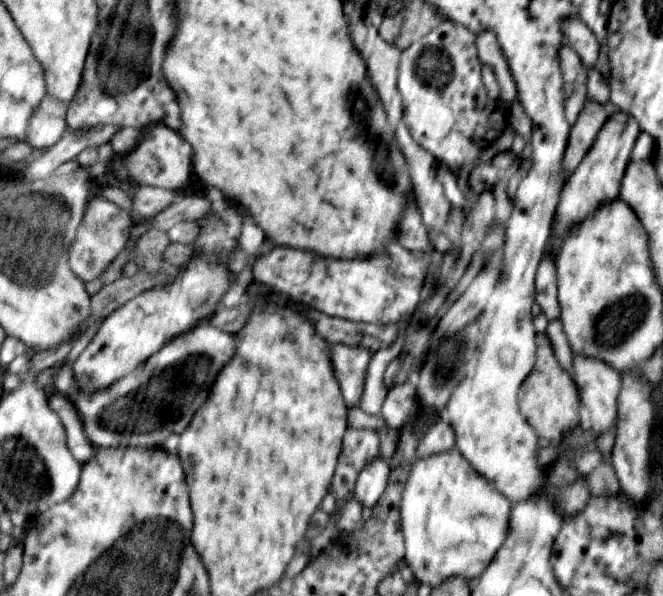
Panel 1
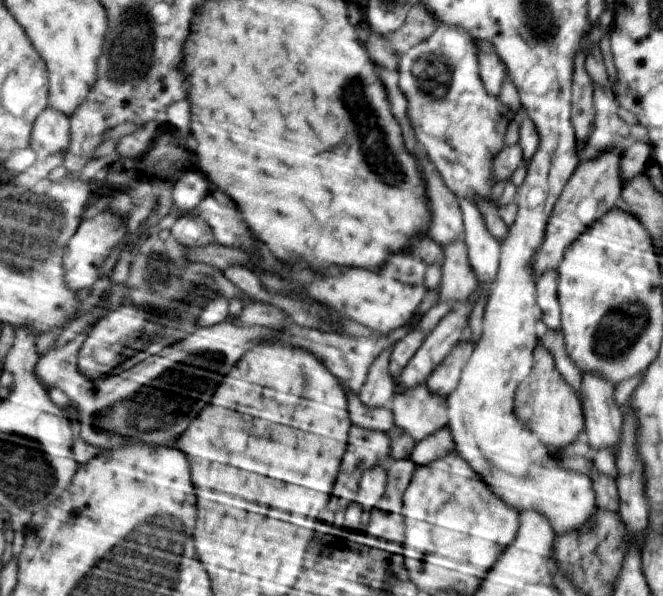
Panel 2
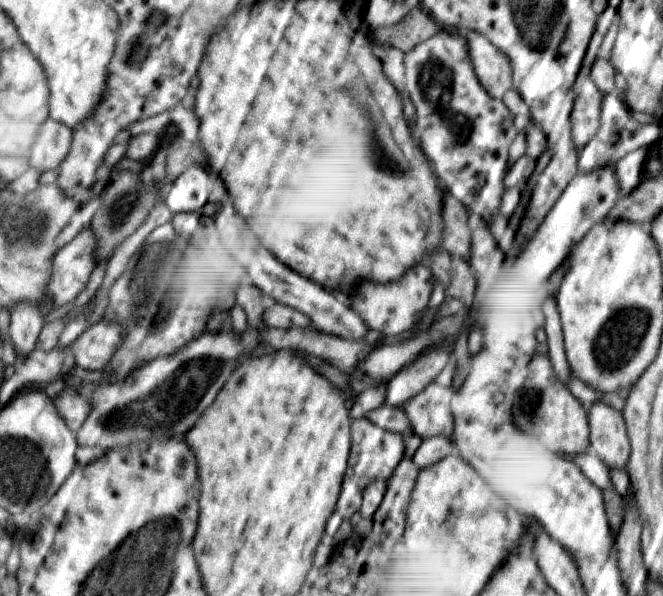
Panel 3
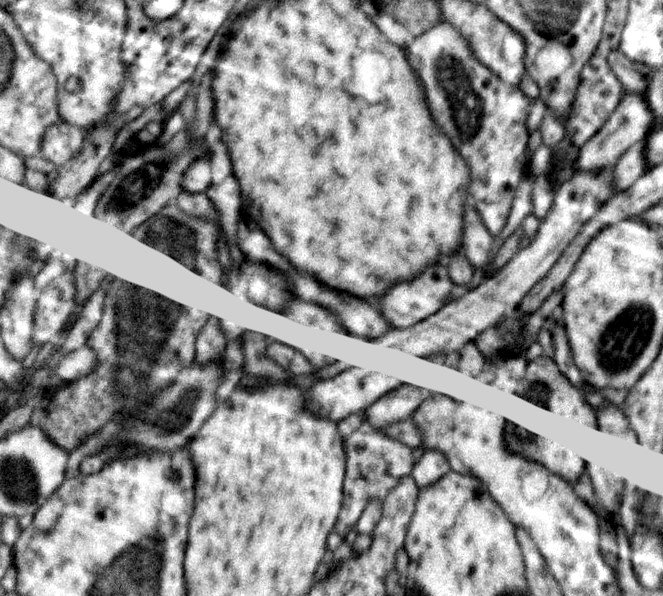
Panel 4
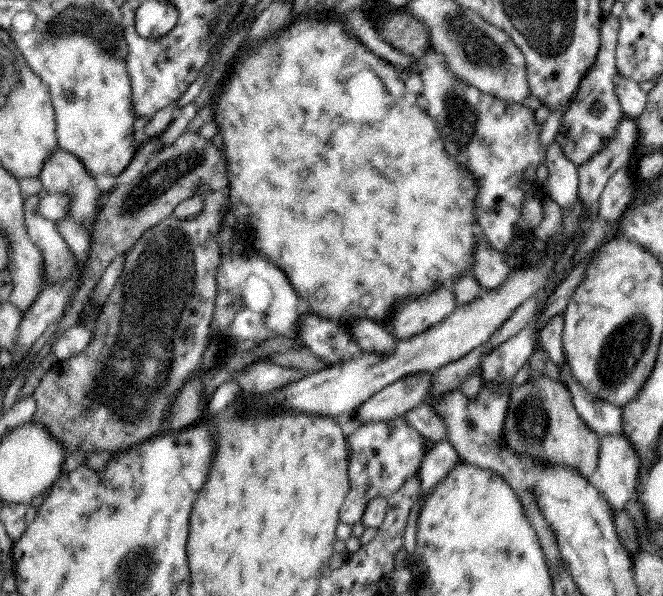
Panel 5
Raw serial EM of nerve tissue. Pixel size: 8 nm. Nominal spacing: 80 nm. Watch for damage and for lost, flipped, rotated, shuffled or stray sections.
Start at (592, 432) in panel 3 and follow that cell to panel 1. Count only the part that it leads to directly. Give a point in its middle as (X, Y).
(599, 384)

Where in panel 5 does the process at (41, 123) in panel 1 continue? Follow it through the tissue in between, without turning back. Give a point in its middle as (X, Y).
(64, 173)

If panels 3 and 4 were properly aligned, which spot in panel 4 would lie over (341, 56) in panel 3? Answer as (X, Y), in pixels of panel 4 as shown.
(350, 35)

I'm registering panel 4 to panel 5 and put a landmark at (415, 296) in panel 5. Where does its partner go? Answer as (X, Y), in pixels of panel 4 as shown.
(419, 287)

